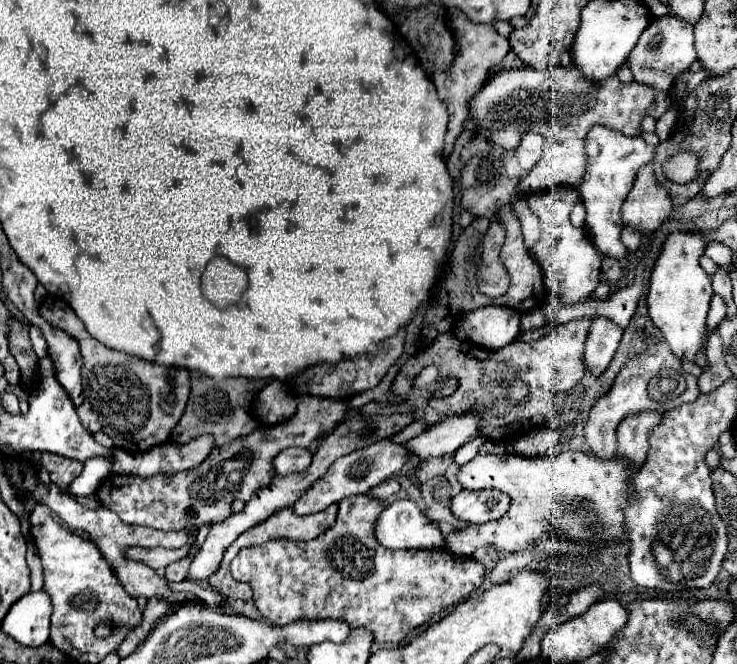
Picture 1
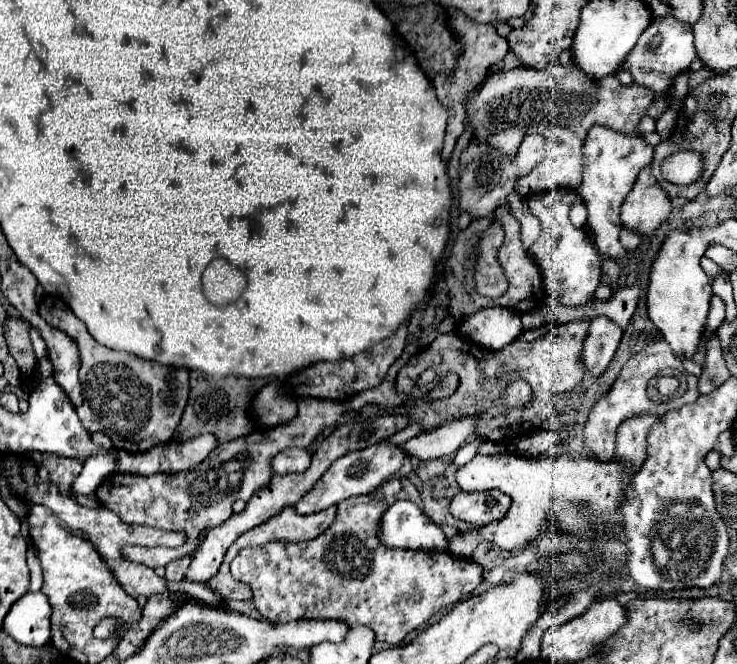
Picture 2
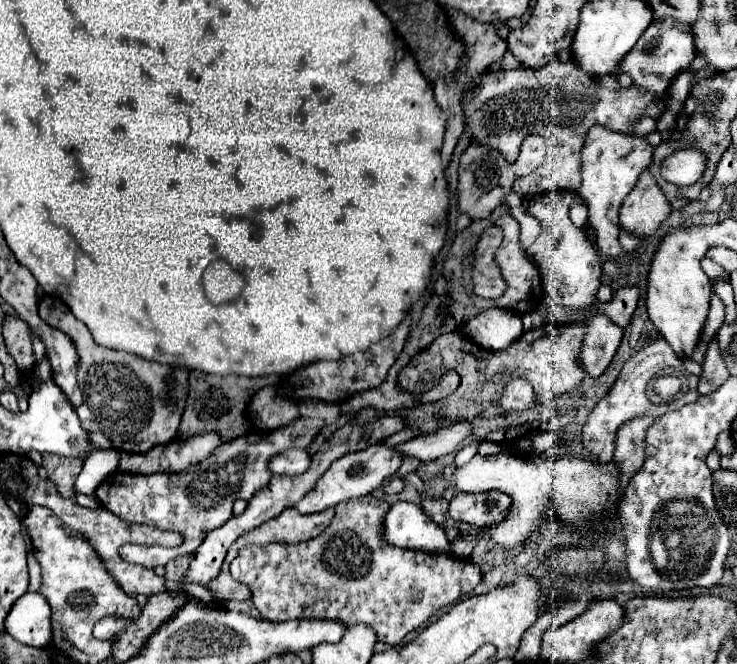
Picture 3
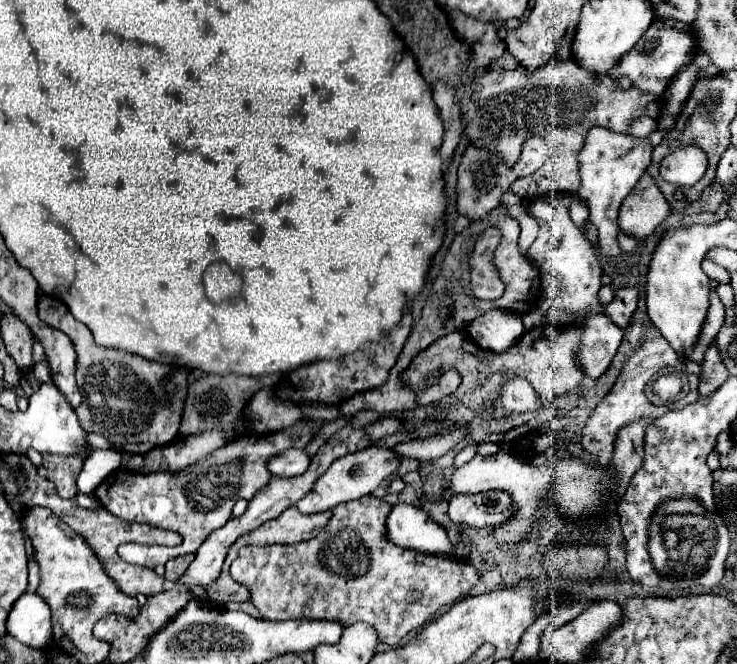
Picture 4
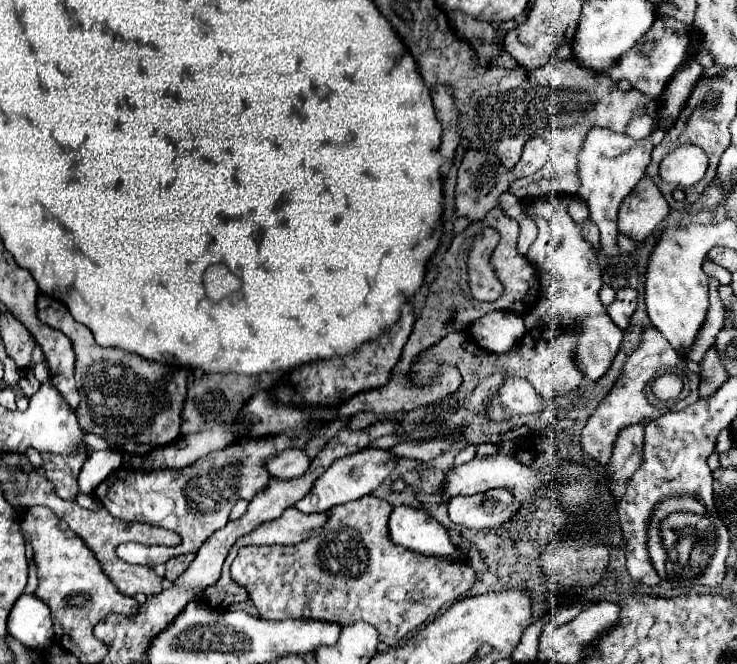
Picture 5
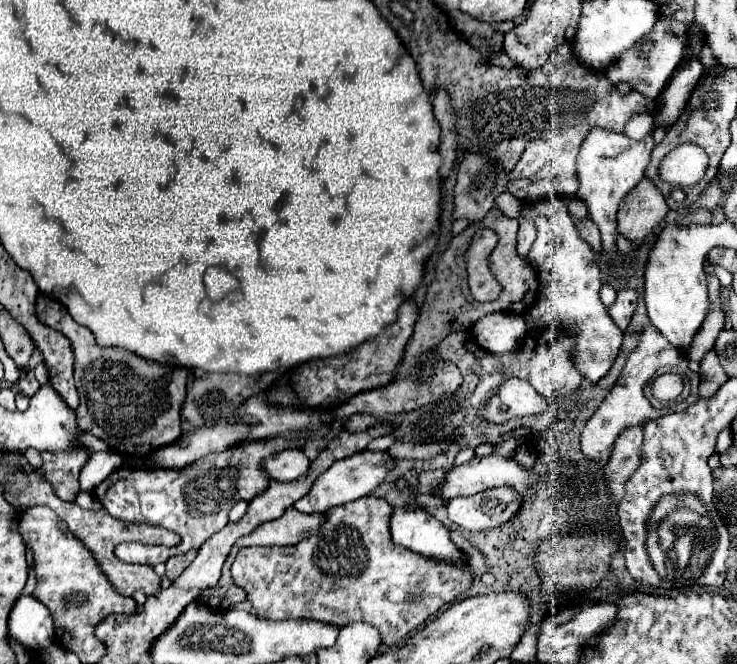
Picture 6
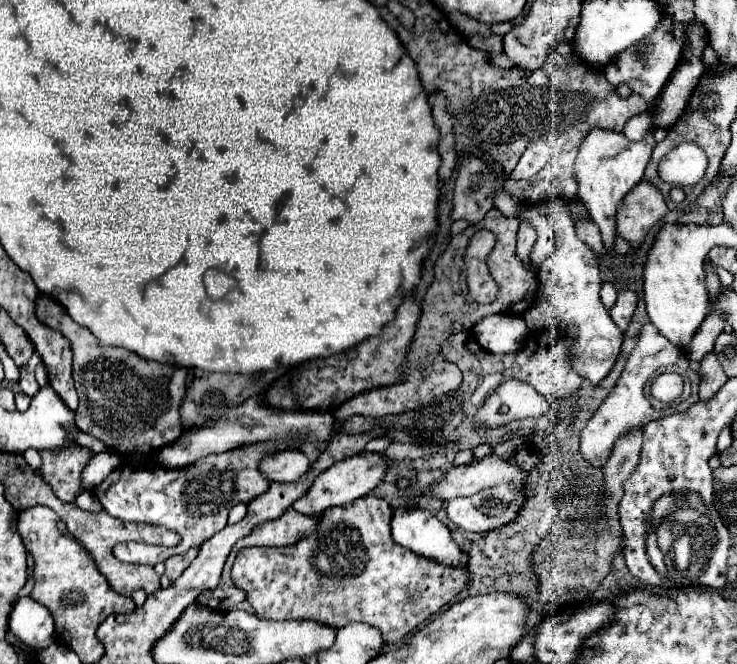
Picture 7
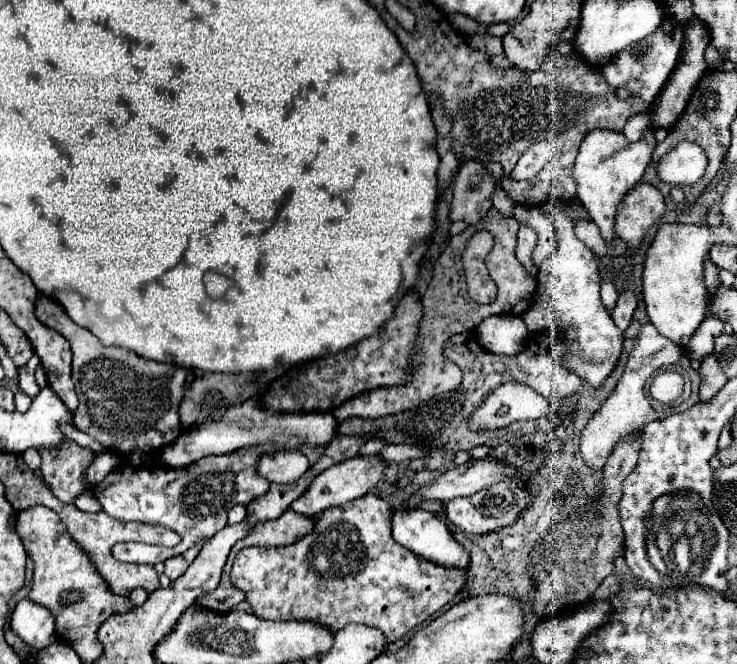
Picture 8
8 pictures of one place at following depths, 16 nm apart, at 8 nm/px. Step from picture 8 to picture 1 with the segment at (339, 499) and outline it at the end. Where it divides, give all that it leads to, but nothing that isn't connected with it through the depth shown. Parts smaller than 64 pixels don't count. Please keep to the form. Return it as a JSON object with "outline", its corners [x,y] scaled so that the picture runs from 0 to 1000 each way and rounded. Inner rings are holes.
{"outline":[[[518,660],[513,663],[510,669],[499,672],[499,675],[491,675],[491,678],[483,678],[483,681],[475,681],[472,687],[456,693],[448,708],[434,720],[429,723],[429,729],[412,741],[407,747],[407,753],[396,762],[402,774],[412,777],[412,774],[426,774],[426,771],[437,771],[442,768],[445,762],[450,759],[459,759],[461,753],[472,750],[472,747],[486,747],[486,744],[497,744],[499,738],[505,738],[507,732],[513,732],[516,726],[526,723],[526,720],[535,720],[543,705],[548,702],[548,696],[556,690],[554,678],[545,672],[545,669],[535,669],[529,666],[526,660]]]}

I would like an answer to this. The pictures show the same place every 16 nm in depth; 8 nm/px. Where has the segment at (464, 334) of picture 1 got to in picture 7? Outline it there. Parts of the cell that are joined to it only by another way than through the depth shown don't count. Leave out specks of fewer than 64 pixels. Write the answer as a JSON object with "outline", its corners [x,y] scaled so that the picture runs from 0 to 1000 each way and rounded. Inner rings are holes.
{"outline":[[[670,473],[657,479],[651,488],[643,491],[651,521],[670,533],[700,533],[711,521],[716,506],[714,485],[708,479]]]}

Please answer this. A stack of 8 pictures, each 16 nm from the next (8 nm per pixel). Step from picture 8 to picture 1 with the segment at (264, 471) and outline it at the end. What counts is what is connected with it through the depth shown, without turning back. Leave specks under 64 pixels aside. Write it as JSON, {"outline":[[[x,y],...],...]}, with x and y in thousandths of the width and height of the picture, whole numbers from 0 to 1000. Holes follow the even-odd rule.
{"outline":[[[388,675],[369,693],[372,711],[380,717],[391,717],[396,711],[415,711],[423,696],[423,681],[415,675]]]}

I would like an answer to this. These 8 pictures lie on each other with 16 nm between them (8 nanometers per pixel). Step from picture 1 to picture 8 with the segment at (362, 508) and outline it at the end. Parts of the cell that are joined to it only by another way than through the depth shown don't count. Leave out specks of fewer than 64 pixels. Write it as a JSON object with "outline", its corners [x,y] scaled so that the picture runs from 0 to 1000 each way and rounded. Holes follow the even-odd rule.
{"outline":[[[494,744],[469,759],[448,762],[429,777],[426,798],[393,822],[328,825],[320,834],[312,877],[334,895],[334,907],[350,931],[372,937],[418,934],[450,952],[472,940],[497,940],[518,949],[526,967],[535,970],[597,916],[608,913],[630,889],[632,861],[586,849],[537,819],[529,804],[529,774],[529,759],[510,744]]]}

